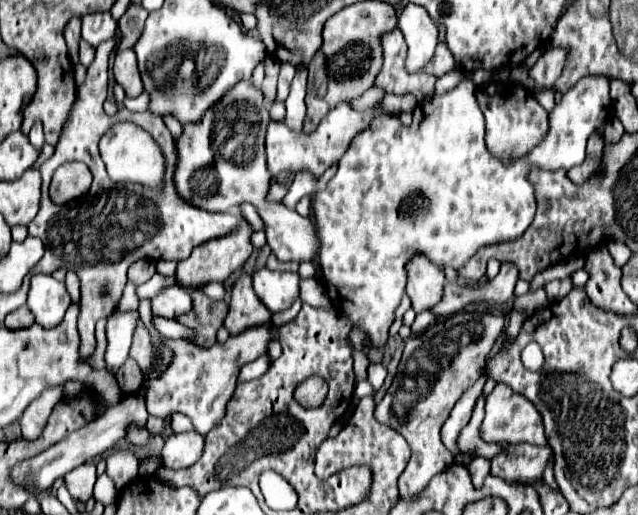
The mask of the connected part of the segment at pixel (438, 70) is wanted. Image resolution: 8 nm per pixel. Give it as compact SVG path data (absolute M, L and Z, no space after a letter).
M438 42L434 58L430 60L430 64L428 64L424 70L426 70L428 74L440 78L440 76L444 76L446 72L450 72L450 70L454 70L454 68L456 68L456 62L454 62L454 56L452 56L452 52L448 50L446 42Z

